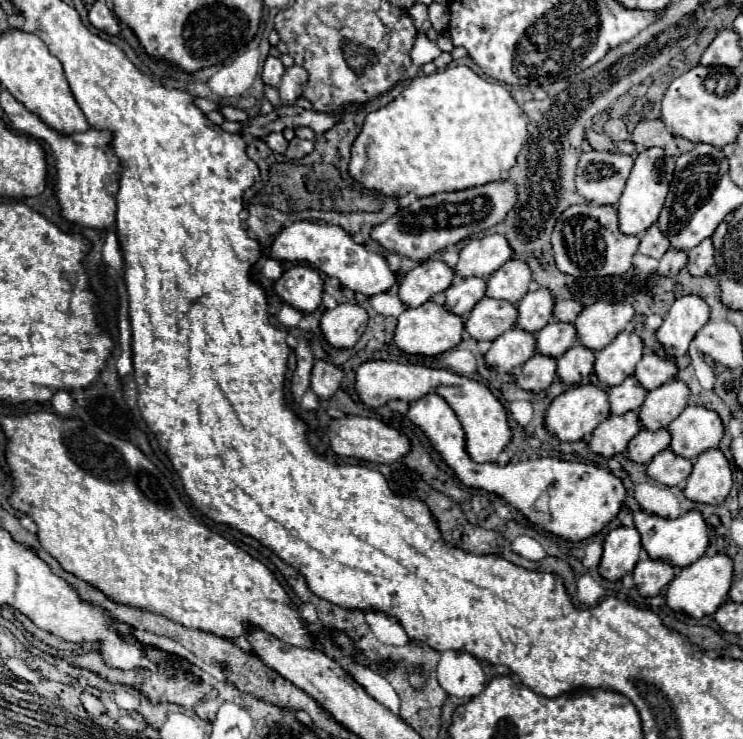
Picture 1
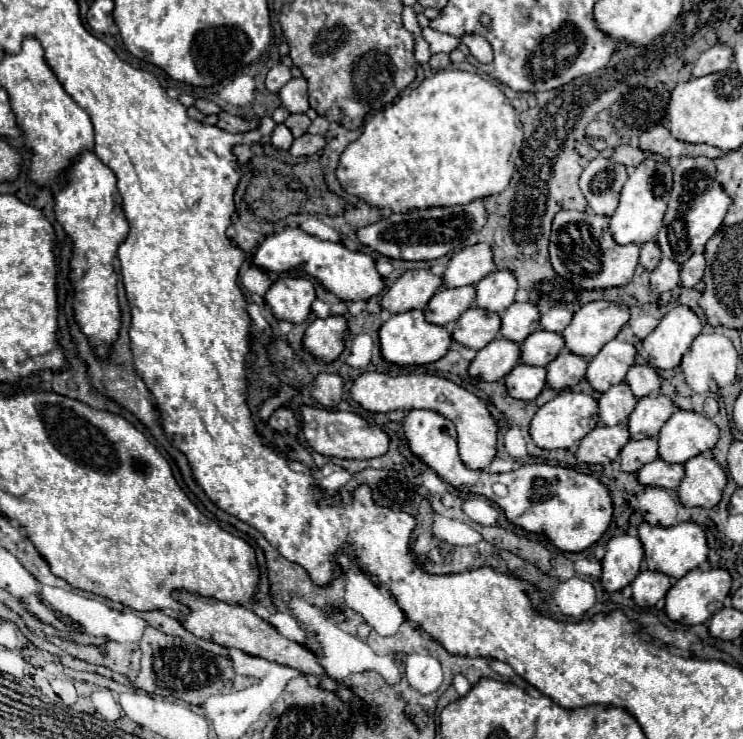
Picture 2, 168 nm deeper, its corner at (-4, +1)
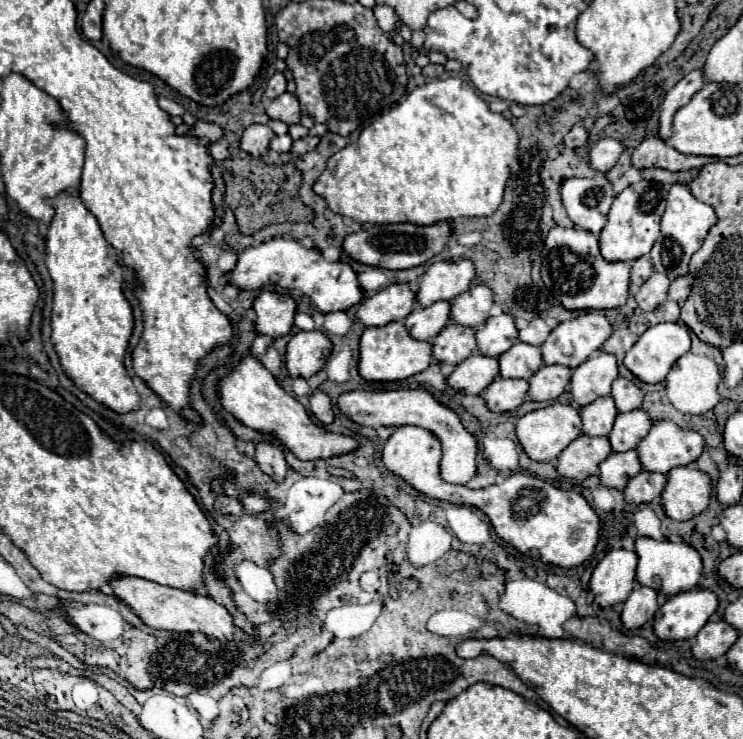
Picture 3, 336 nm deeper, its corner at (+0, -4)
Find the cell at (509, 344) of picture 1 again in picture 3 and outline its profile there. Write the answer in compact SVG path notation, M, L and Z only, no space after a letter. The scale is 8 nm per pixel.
M473 353L455 367L455 371L447 377L447 385L463 395L481 395L493 381L493 377L497 377L497 373L497 359Z

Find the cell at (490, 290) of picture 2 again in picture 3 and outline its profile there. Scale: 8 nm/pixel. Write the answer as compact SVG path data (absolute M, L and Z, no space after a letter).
M473 285L465 293L457 295L451 303L451 321L463 327L481 327L493 305L493 291L487 285Z

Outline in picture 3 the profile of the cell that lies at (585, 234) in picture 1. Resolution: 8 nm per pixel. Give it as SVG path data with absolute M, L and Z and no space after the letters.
M553 227L543 247L543 283L553 291L553 297L569 311L577 309L617 309L625 305L629 295L631 263L609 263L601 257L597 237L585 229Z

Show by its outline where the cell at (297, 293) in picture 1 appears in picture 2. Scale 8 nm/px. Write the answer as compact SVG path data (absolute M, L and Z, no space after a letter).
M287 276L275 280L265 294L267 304L277 320L289 320L301 324L311 314L311 304L315 300L315 286L303 276Z

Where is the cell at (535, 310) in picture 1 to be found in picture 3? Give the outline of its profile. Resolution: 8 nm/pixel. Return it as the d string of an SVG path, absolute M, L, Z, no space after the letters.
M501 313L497 317L489 317L477 331L477 351L487 357L499 357L517 341L517 329L511 315Z

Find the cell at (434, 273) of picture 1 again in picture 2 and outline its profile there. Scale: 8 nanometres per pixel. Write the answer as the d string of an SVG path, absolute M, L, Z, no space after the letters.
M407 270L389 290L387 294L383 296L381 300L381 306L393 314L399 314L399 312L407 312L407 310L423 310L427 306L427 302L431 300L431 296L443 286L443 278L433 274L431 270Z

